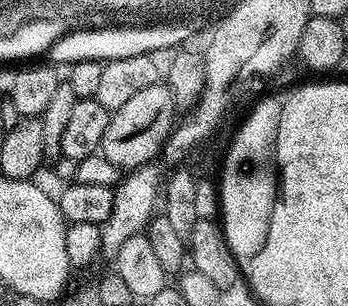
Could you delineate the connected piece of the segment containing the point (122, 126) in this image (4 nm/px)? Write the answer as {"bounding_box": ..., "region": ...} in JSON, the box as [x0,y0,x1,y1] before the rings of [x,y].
{"bounding_box":[100,83,176,171],"region":[[[159,83],[144,87],[124,107],[113,110],[110,115],[108,131],[104,133],[100,153],[116,164],[120,170],[133,171],[141,166],[151,164],[161,154],[170,134],[174,132],[176,102],[169,85]]]}

